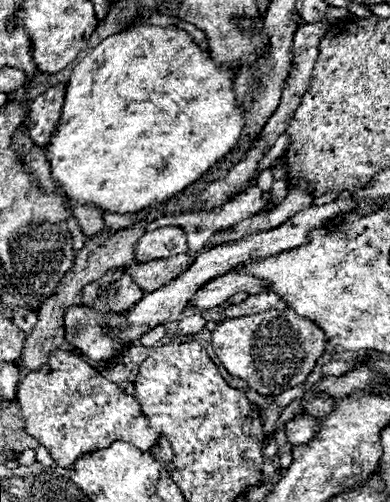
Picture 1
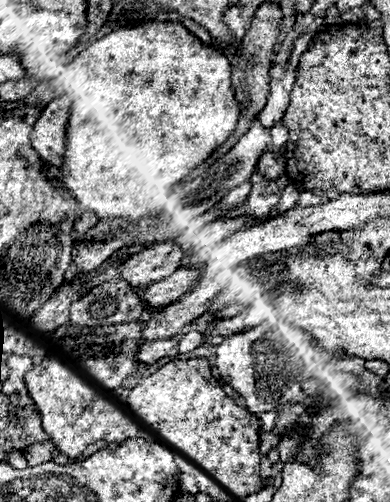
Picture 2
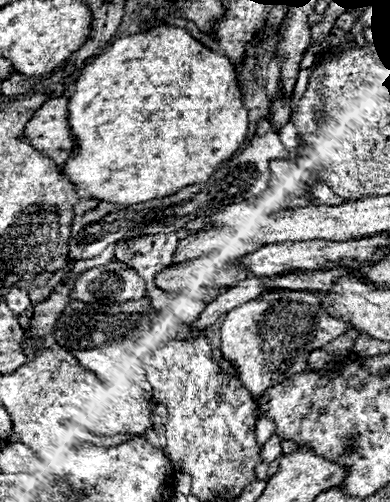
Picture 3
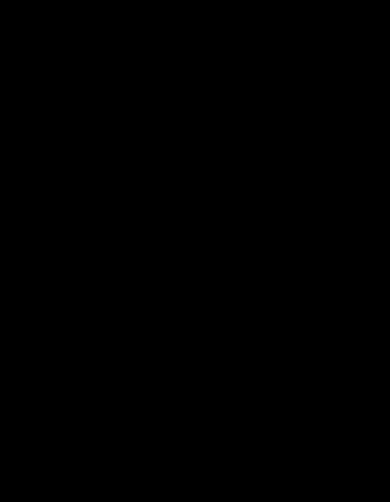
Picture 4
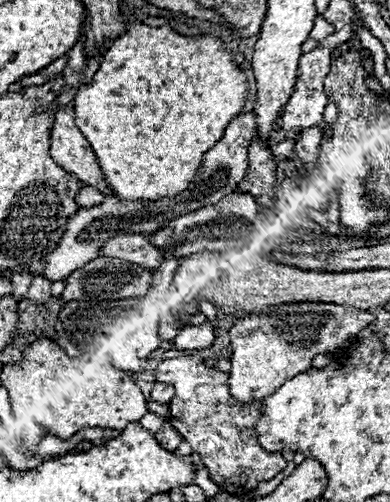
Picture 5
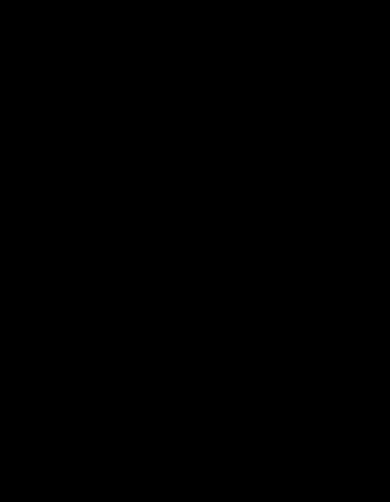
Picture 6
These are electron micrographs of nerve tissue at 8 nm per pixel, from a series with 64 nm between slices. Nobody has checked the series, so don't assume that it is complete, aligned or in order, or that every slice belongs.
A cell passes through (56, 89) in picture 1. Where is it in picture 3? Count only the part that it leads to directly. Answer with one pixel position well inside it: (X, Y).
(47, 129)

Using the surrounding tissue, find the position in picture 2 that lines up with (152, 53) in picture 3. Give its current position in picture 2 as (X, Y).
(142, 47)

